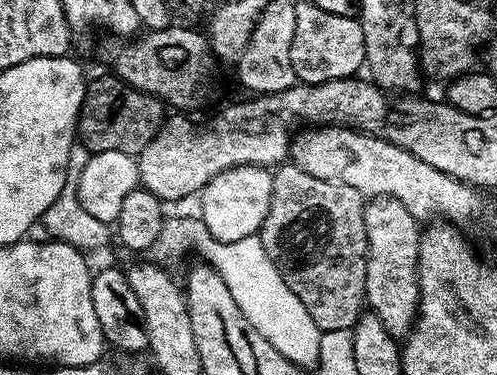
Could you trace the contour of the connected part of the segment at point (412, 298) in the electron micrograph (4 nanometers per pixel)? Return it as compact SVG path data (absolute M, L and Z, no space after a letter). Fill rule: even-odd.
M372 197L363 204L366 232L366 305L396 339L405 338L418 315L420 223L391 197Z

